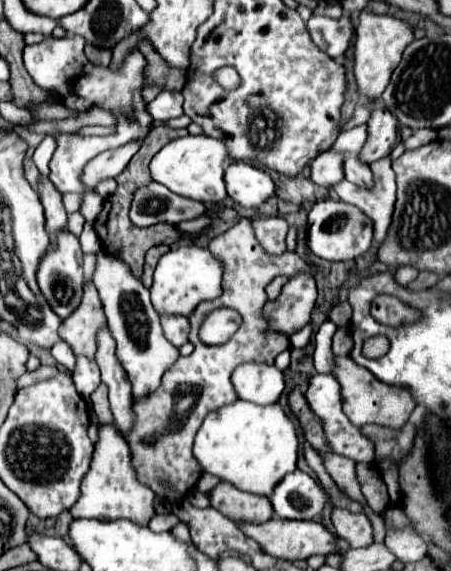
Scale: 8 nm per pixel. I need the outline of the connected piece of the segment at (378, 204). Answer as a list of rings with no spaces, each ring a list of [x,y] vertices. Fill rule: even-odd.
[[[383,158],[373,164],[375,174],[375,188],[359,188],[347,180],[341,180],[333,186],[341,202],[357,206],[365,216],[371,218],[375,228],[375,242],[381,244],[381,240],[387,236],[387,228],[391,224],[391,212],[395,204],[395,172],[391,168],[391,158]]]

